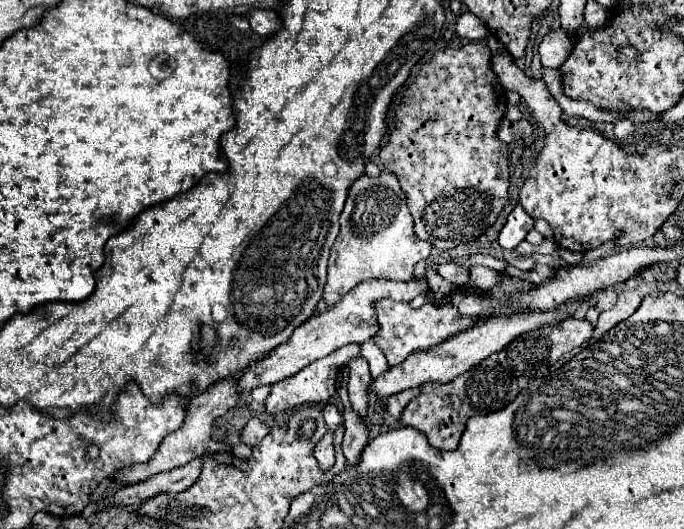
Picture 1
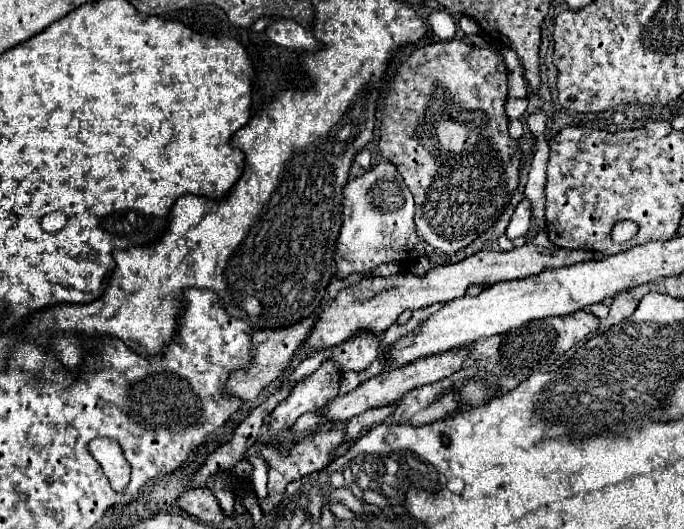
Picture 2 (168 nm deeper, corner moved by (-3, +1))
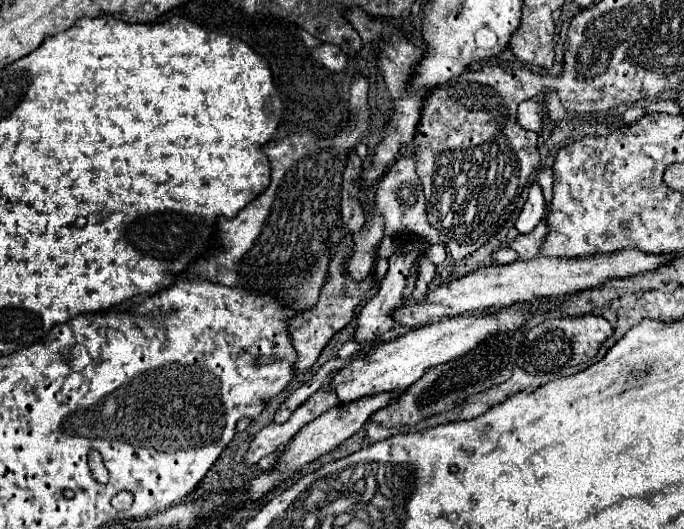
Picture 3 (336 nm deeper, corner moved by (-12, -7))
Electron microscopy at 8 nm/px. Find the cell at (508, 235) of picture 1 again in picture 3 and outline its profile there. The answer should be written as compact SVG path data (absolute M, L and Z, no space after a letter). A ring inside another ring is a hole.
M534 182L530 186L530 192L528 192L528 200L516 220L516 230L520 234L528 234L534 230L534 226L542 220L544 216L544 196L542 196L542 190L540 186Z

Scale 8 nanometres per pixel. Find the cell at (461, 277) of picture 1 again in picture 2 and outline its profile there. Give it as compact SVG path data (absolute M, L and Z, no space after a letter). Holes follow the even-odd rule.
M525 244L521 248L513 248L511 252L493 252L493 250L483 250L477 252L457 264L447 264L447 266L437 266L431 268L423 278L415 274L397 274L389 278L365 278L359 284L347 286L339 290L337 298L325 304L319 312L319 318L307 338L307 348L309 350L321 350L321 348L333 348L349 340L351 336L359 334L361 330L369 330L377 336L381 336L395 320L401 316L405 310L419 310L427 308L437 302L449 302L455 298L461 298L467 294L469 286L493 286L497 282L505 280L519 280L519 278L529 278L535 274L541 274L545 270L555 270L563 266L573 266L579 262L587 262L595 256L591 250L561 250L557 248L557 254L535 246L535 244Z

